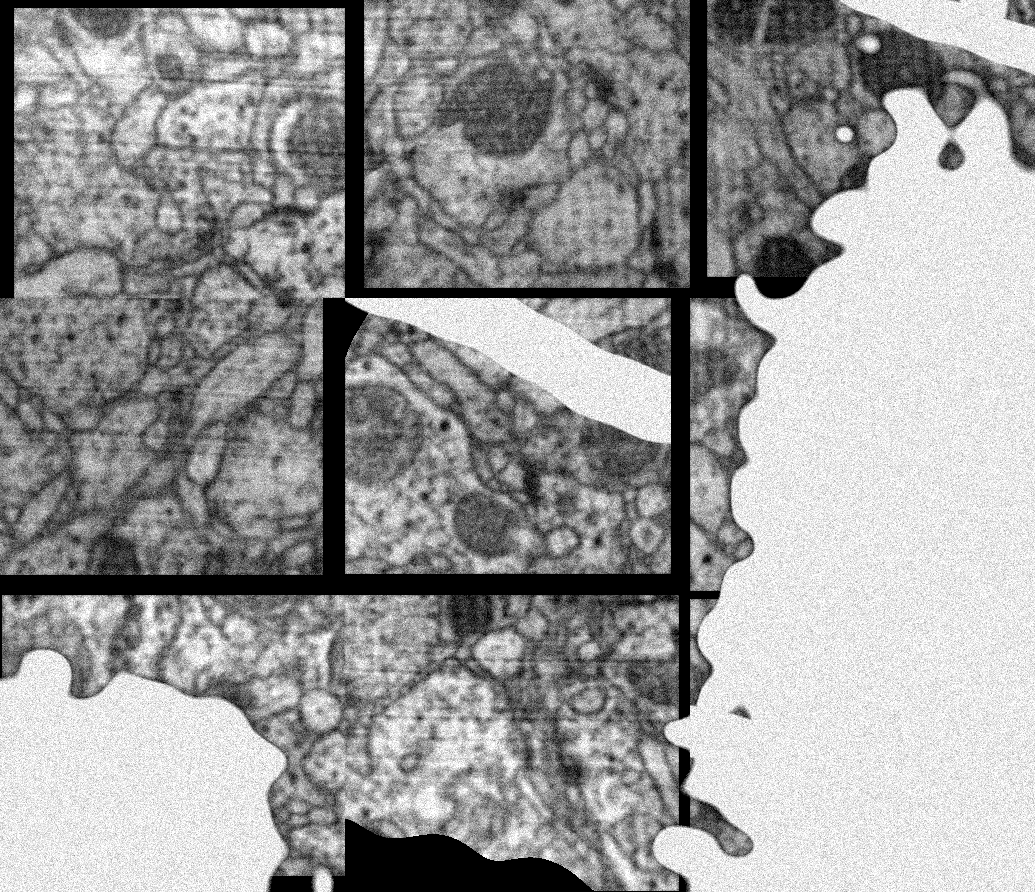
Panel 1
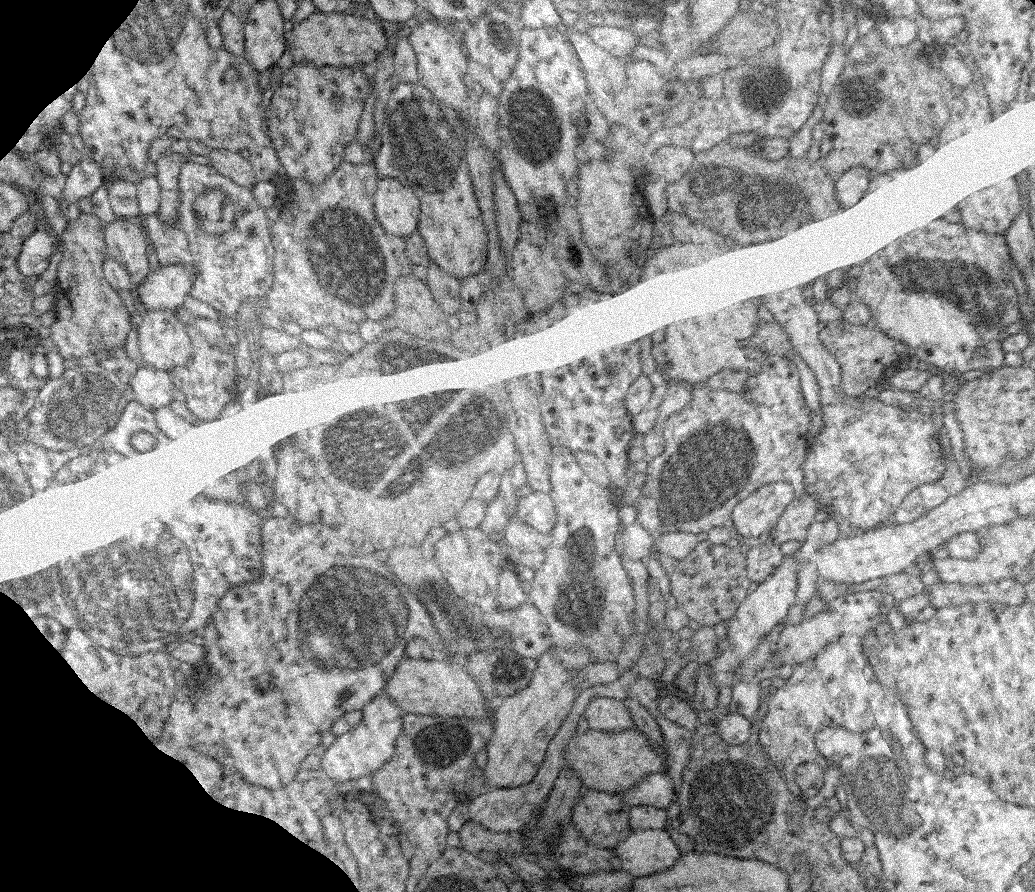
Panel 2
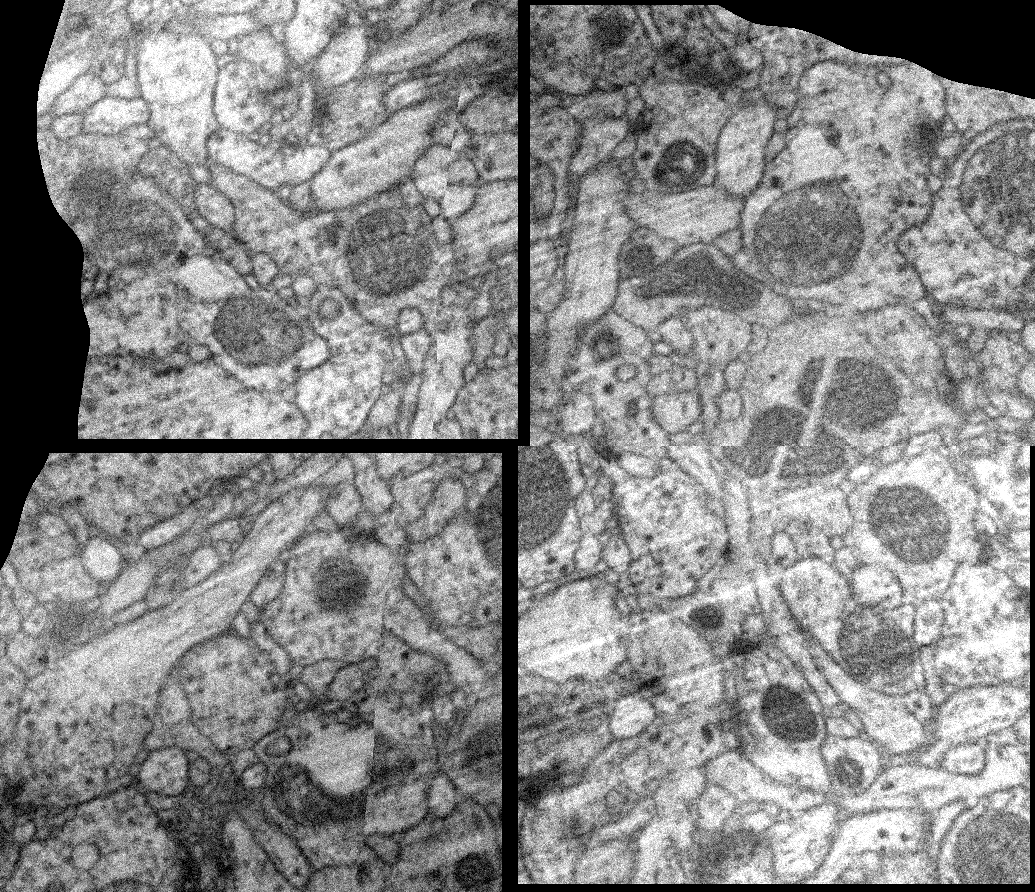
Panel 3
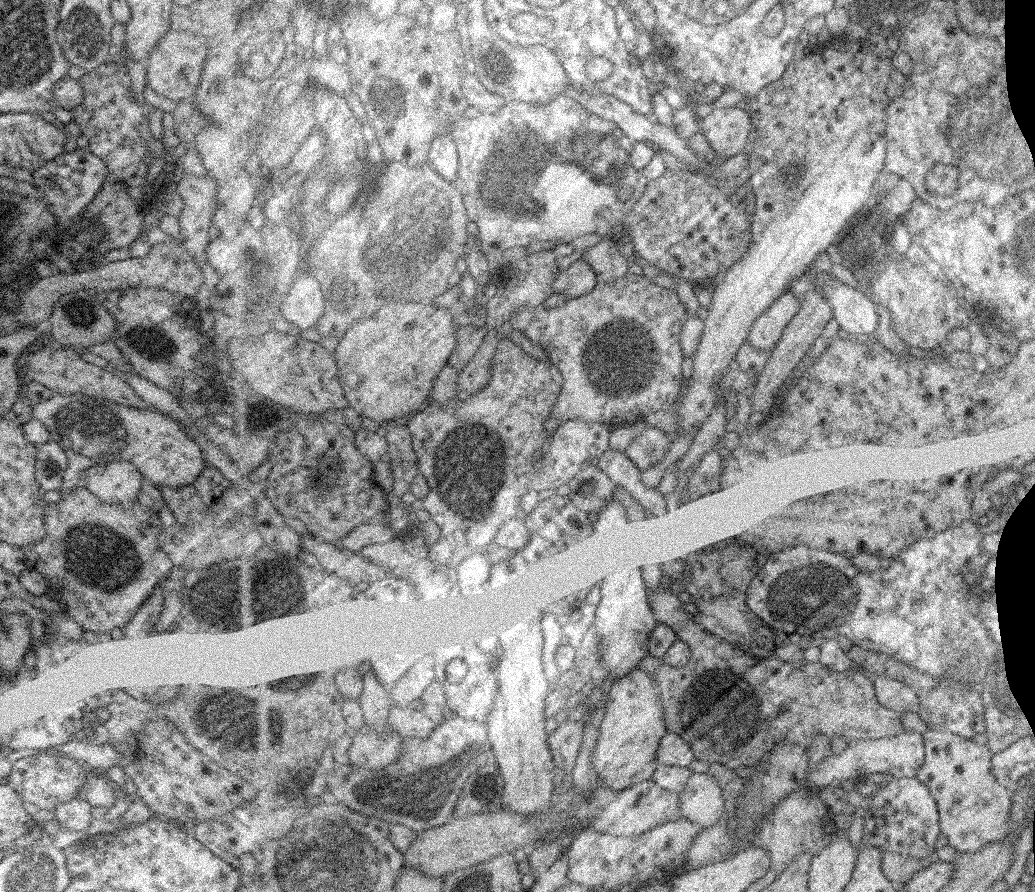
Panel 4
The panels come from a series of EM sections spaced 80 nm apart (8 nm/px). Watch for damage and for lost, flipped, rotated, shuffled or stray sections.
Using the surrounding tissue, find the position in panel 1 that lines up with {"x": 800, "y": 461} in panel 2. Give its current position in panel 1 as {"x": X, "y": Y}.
{"x": 376, "y": 148}

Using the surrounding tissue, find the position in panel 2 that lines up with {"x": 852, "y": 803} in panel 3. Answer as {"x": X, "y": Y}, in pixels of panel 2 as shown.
{"x": 509, "y": 12}

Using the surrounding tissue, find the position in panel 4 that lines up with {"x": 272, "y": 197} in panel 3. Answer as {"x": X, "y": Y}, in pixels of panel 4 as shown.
{"x": 847, "y": 727}

